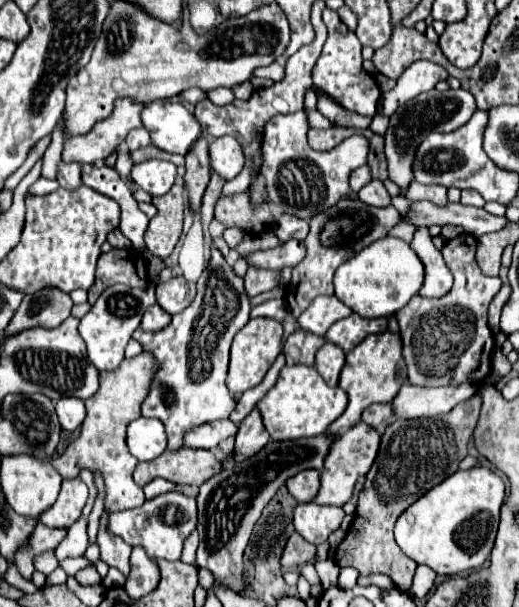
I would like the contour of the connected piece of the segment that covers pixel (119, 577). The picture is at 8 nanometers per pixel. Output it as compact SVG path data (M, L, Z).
M110 567L108 573L103 581L106 589L114 587L123 587L126 582L126 577L114 567Z

